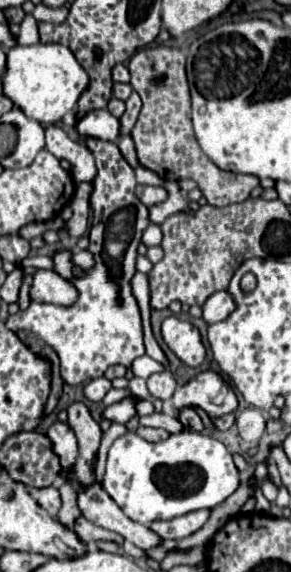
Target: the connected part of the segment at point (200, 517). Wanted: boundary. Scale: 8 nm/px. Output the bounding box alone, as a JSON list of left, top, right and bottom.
[150,510,210,540]

